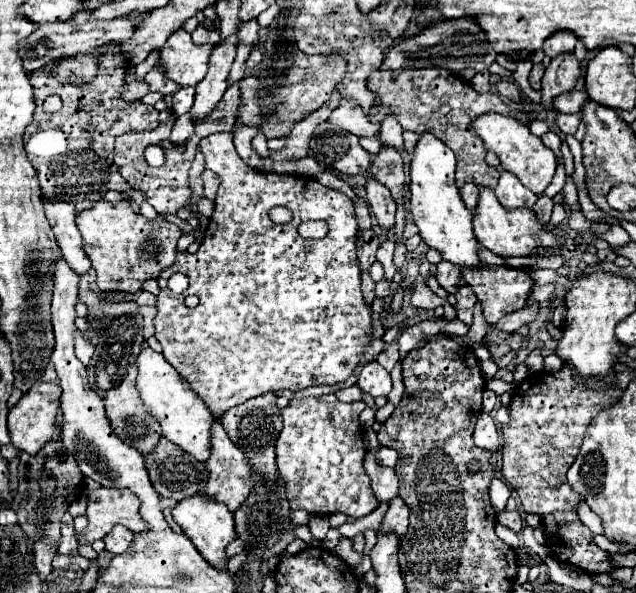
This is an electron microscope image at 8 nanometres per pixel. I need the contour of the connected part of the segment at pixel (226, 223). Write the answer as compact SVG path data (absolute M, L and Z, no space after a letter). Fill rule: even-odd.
M219 132L217 136L221 136L219 140L213 142L213 134L203 138L199 148L205 156L205 164L209 170L213 170L219 178L221 178L221 186L219 186L219 192L217 192L217 198L215 198L215 212L211 216L211 222L205 230L205 238L201 242L201 248L197 254L189 254L189 252L177 252L177 260L171 268L167 268L165 272L161 272L159 276L159 286L161 286L161 294L157 298L157 316L155 316L155 338L161 342L163 346L163 356L165 360L183 376L189 380L189 384L193 386L193 390L203 398L203 402L209 406L209 410L213 414L219 414L219 412L227 412L229 408L241 404L241 402L247 402L251 398L257 398L261 394L267 394L267 392L277 392L277 390L305 390L309 386L319 386L319 384L337 384L337 382L343 382L345 378L349 378L355 368L359 366L359 360L363 356L363 350L365 346L369 346L371 342L371 336L367 336L367 332L371 330L371 306L363 304L363 294L361 294L361 270L359 270L359 260L357 260L357 254L355 254L355 242L357 242L357 220L355 220L355 208L353 208L353 202L343 194L343 192L337 192L333 188L327 188L323 184L319 184L317 180L311 180L311 178L297 178L297 176L291 176L291 174L261 174L253 168L249 168L235 152L235 146L233 142L229 140L231 138L231 132ZM273 206L287 206L291 212L293 212L293 220L289 224L273 224L271 218L269 218L269 210ZM307 220L325 220L329 224L329 232L325 238L321 240L305 240L297 234L297 226L301 222L307 222ZM175 272L181 272L189 278L189 288L181 294L175 294L169 290L167 286L167 280L171 274ZM189 294L195 294L199 298L199 304L195 308L187 308L185 306L185 298Z

